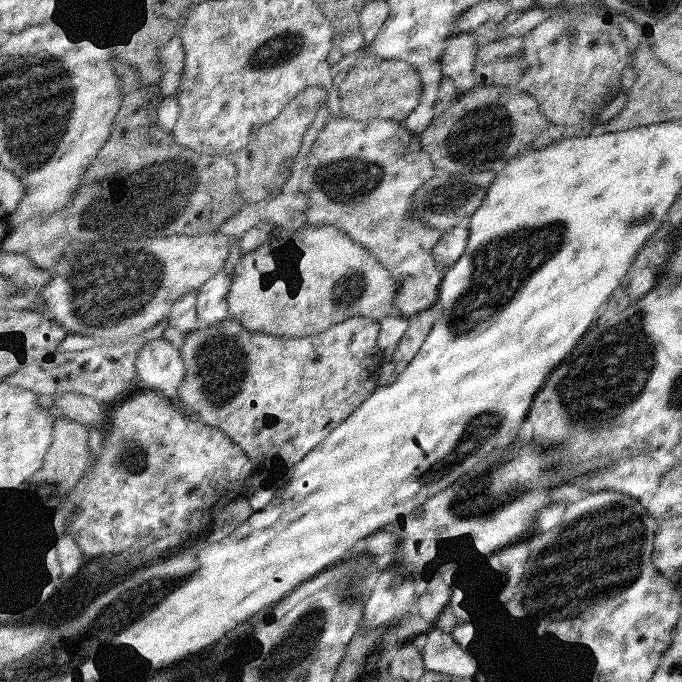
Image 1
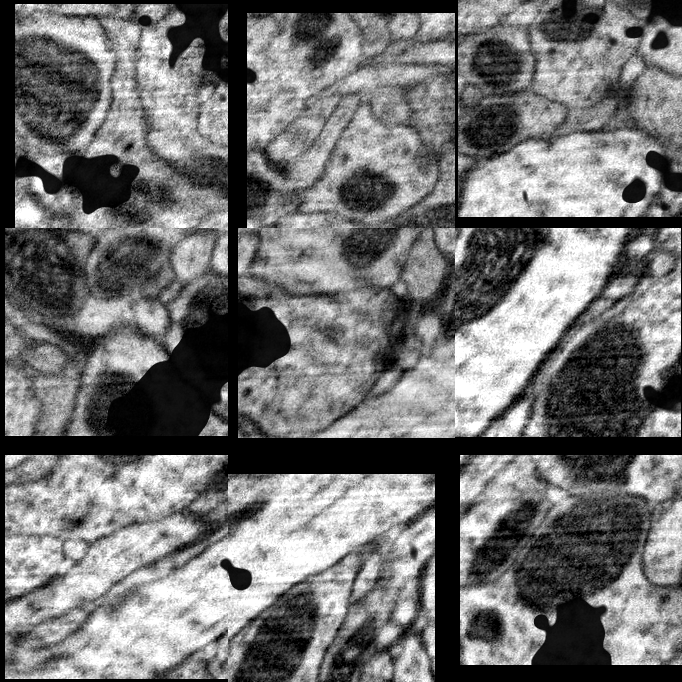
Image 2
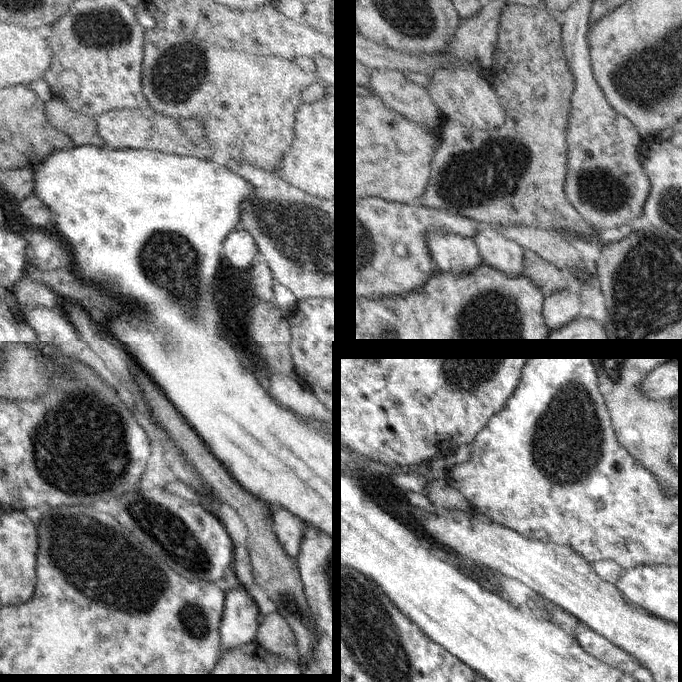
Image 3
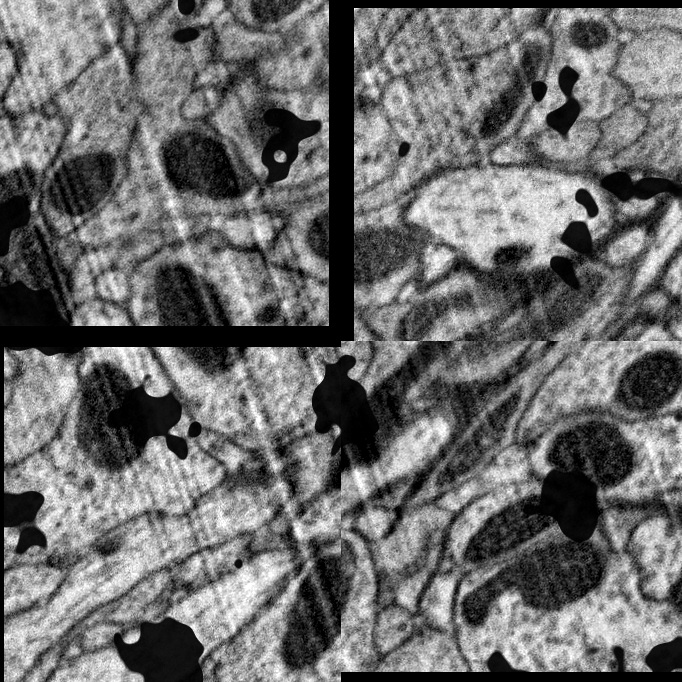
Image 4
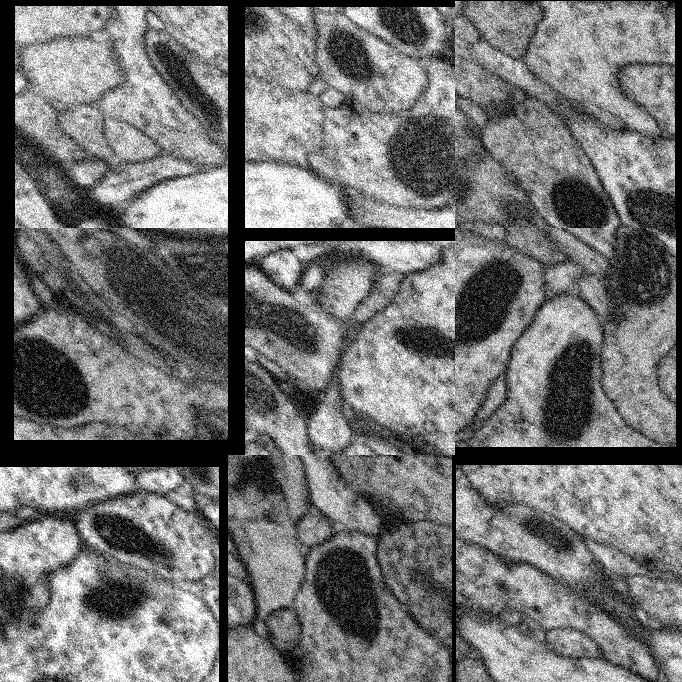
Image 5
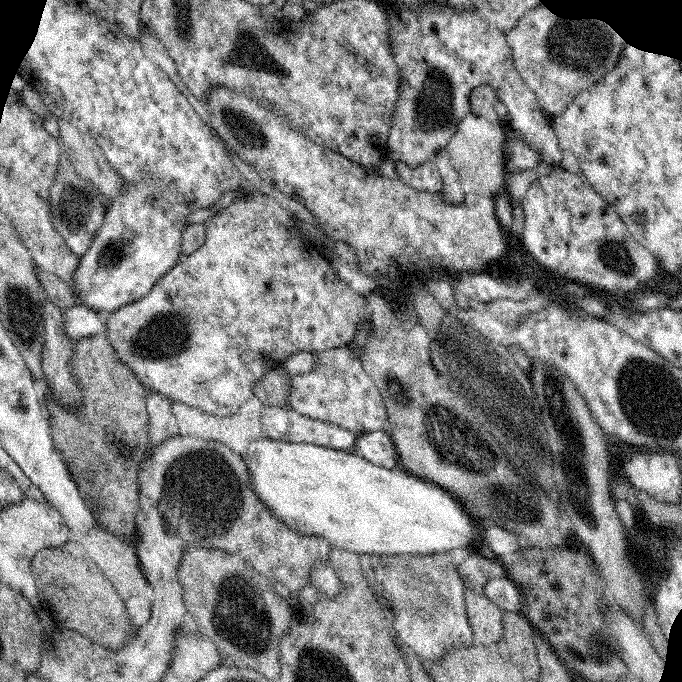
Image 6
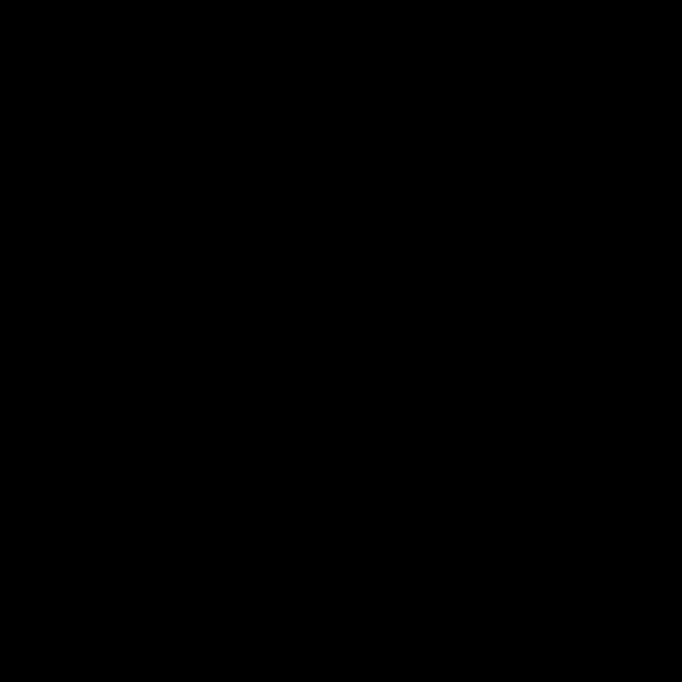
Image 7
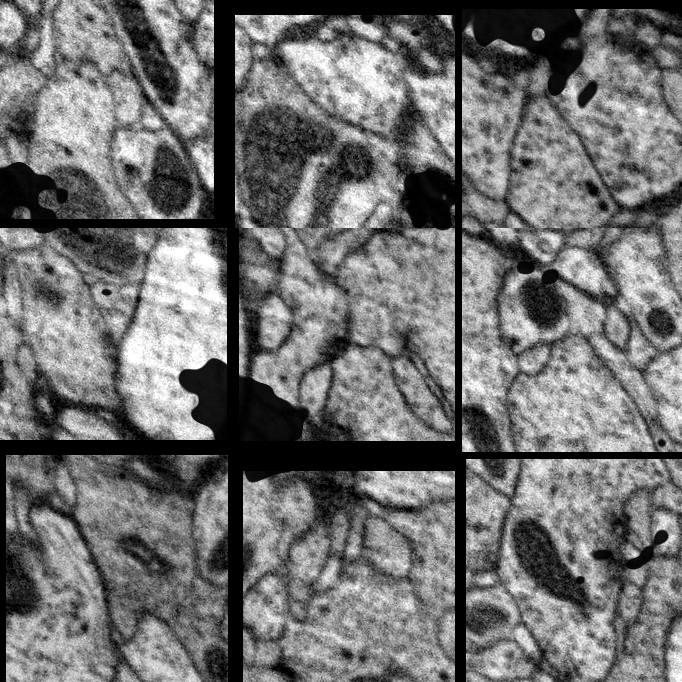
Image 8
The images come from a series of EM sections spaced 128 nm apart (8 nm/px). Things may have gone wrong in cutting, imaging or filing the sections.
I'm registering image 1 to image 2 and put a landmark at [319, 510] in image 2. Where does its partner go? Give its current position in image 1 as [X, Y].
[343, 491]

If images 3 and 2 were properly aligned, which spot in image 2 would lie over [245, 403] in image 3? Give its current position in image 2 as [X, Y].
[437, 395]

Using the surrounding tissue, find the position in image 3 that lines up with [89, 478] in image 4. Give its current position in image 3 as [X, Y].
[591, 489]

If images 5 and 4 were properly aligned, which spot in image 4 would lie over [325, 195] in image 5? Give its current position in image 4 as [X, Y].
[386, 196]

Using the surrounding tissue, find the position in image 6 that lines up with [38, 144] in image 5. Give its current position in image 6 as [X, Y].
[566, 643]

